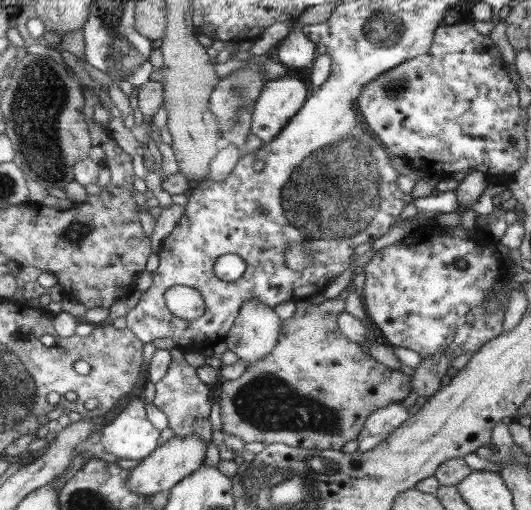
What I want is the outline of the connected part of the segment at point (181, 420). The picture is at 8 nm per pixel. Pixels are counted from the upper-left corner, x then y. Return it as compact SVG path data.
M177 346L169 350L171 356L168 370L166 374L155 383L155 395L152 404L164 415L168 420L168 428L174 434L174 438L186 438L186 436L194 436L200 438L204 442L211 442L211 424L208 421L210 414L210 401L208 394L208 385L199 381L194 372L195 368L188 365L184 360L184 351Z

